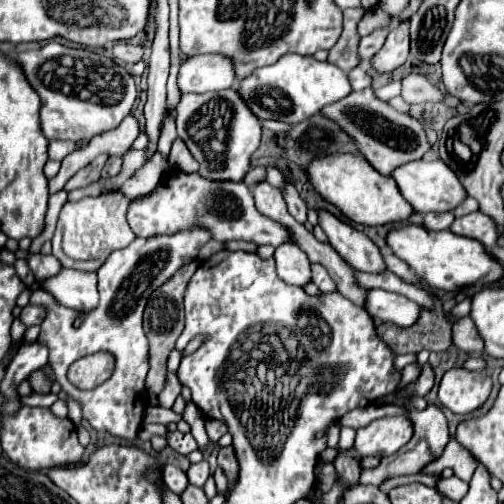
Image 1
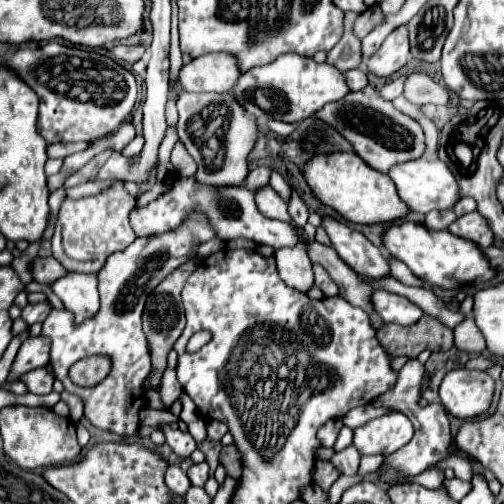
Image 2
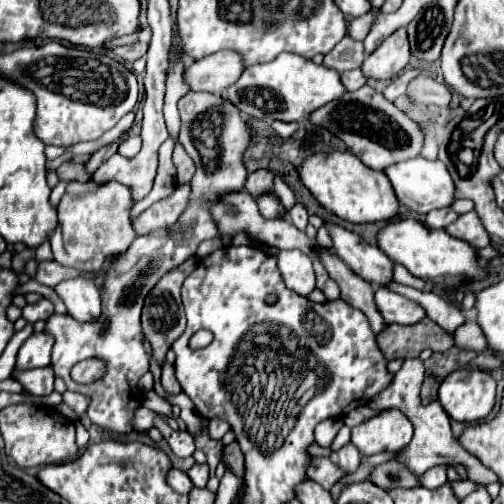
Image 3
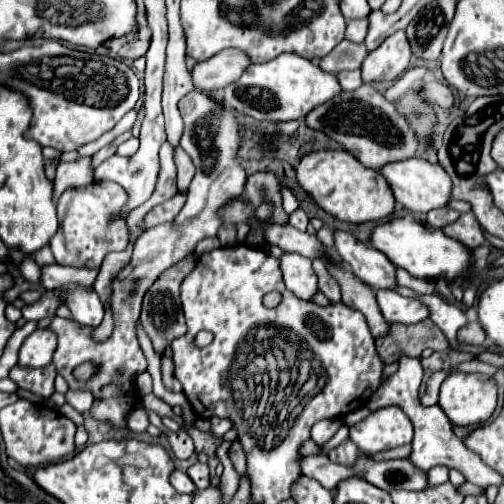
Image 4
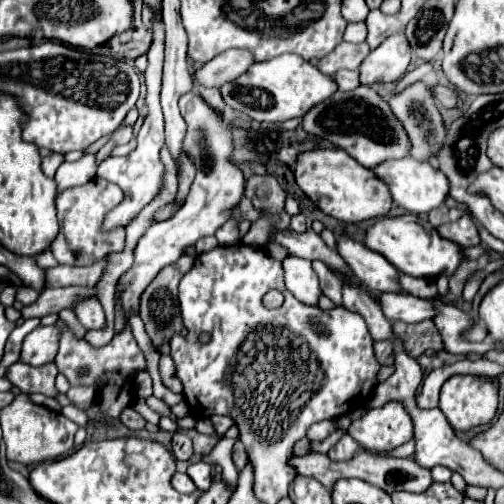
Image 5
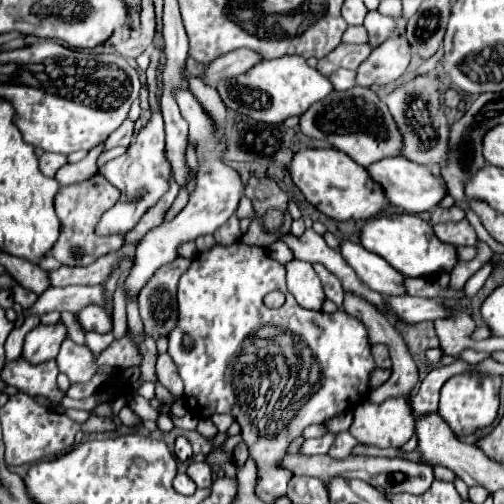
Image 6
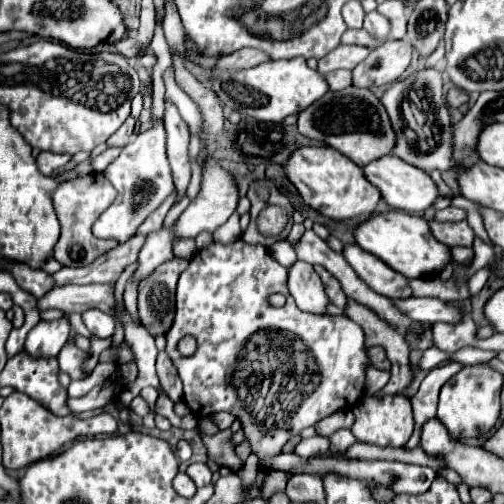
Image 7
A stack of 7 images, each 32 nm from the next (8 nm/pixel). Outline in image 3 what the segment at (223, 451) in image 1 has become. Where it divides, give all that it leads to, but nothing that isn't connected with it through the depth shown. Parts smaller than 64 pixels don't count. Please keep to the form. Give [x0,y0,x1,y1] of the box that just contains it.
[222,442,244,478]

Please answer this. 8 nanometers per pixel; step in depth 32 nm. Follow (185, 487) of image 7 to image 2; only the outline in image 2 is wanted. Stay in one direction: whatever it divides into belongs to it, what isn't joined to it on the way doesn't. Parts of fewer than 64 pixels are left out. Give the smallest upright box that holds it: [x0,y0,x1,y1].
[164,466,190,496]

